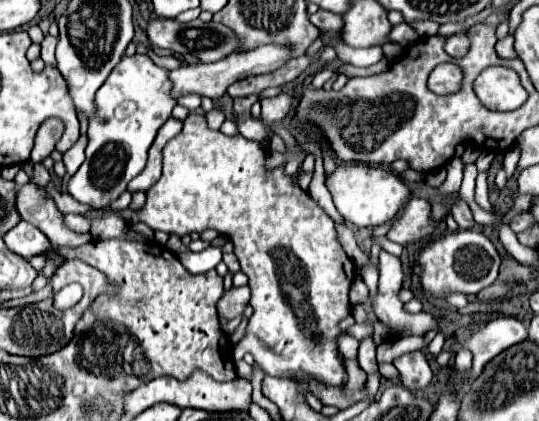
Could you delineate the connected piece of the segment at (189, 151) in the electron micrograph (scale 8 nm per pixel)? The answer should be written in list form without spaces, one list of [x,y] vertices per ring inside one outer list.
[[[188,115],[184,119],[184,129],[178,133],[178,137],[170,139],[166,149],[164,149],[164,169],[162,169],[162,177],[160,181],[146,191],[146,205],[142,207],[142,211],[130,211],[130,209],[124,209],[120,211],[120,217],[128,223],[146,223],[150,229],[154,231],[164,231],[164,233],[174,233],[178,237],[184,237],[184,235],[190,235],[190,233],[202,233],[204,229],[216,229],[220,235],[226,235],[230,237],[230,241],[234,243],[234,253],[242,265],[242,271],[248,275],[248,285],[250,285],[250,305],[254,309],[250,321],[248,321],[248,329],[246,329],[246,337],[233,346],[233,360],[235,361],[236,371],[238,377],[251,381],[253,367],[247,364],[243,359],[246,353],[252,353],[256,363],[268,373],[268,375],[274,375],[274,377],[286,377],[286,379],[292,379],[292,381],[298,381],[296,373],[308,373],[310,377],[316,377],[318,381],[326,383],[326,385],[342,385],[342,381],[346,381],[346,369],[342,365],[342,361],[338,359],[338,345],[336,345],[336,337],[342,335],[342,331],[338,329],[338,321],[348,317],[350,315],[350,301],[348,301],[348,289],[356,277],[356,267],[354,263],[348,259],[348,255],[344,253],[342,245],[338,243],[336,239],[336,229],[334,229],[334,221],[318,207],[318,203],[306,193],[302,191],[296,183],[294,183],[294,177],[286,177],[284,175],[284,169],[274,169],[274,171],[266,171],[264,169],[264,149],[256,143],[256,141],[250,141],[250,139],[244,139],[242,135],[234,135],[234,137],[228,137],[220,131],[212,131],[208,129],[206,125],[206,119],[204,115]]]

